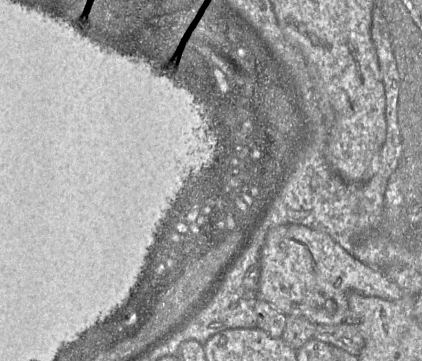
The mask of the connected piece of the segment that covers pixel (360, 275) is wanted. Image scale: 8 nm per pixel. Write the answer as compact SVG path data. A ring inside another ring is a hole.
M303 225L271 228L261 251L260 299L285 316L301 316L315 325L344 321L350 291L398 300L403 291L381 272L354 258L328 234Z

